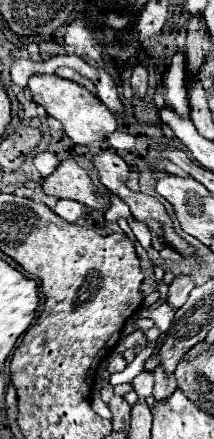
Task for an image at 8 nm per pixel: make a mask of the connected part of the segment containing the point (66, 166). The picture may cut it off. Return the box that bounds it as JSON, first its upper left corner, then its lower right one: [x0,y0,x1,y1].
[41,158,109,210]

